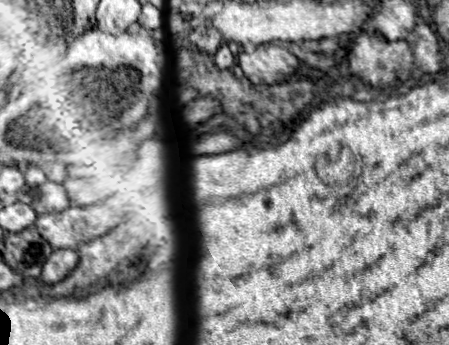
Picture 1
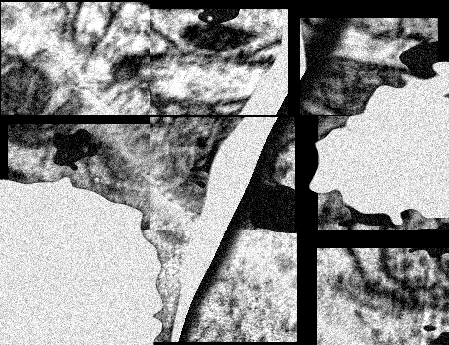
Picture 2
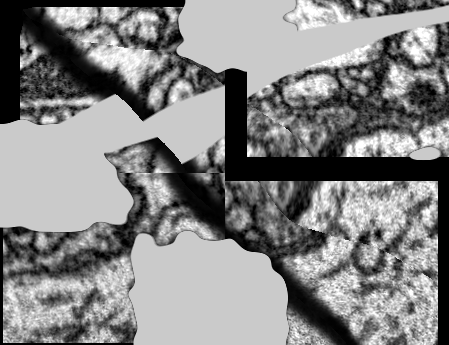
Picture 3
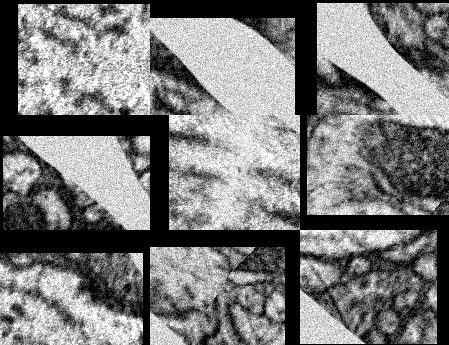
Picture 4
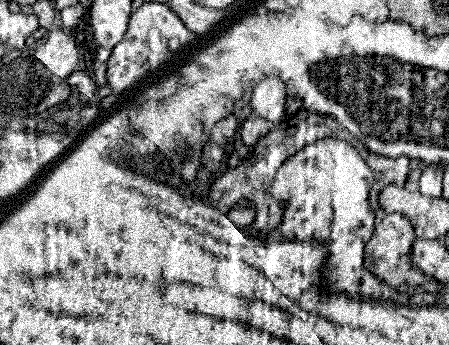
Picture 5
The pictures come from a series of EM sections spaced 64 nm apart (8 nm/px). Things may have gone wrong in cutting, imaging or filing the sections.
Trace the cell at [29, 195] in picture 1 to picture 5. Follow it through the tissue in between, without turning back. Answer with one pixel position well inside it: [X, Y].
[431, 180]

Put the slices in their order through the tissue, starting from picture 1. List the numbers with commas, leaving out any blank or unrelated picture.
1, 3, 4, 2, 5

